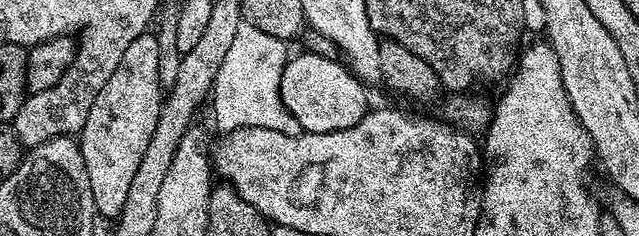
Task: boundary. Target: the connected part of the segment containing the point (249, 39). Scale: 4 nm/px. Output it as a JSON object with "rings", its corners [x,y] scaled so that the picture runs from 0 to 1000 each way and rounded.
{"rings":[[[380,89],[371,114],[366,169],[354,220],[352,258],[340,305],[327,449],[336,466],[336,521],[344,559],[369,555],[379,538],[407,538],[462,564],[469,530],[440,428],[440,309],[452,246],[451,186]]]}

